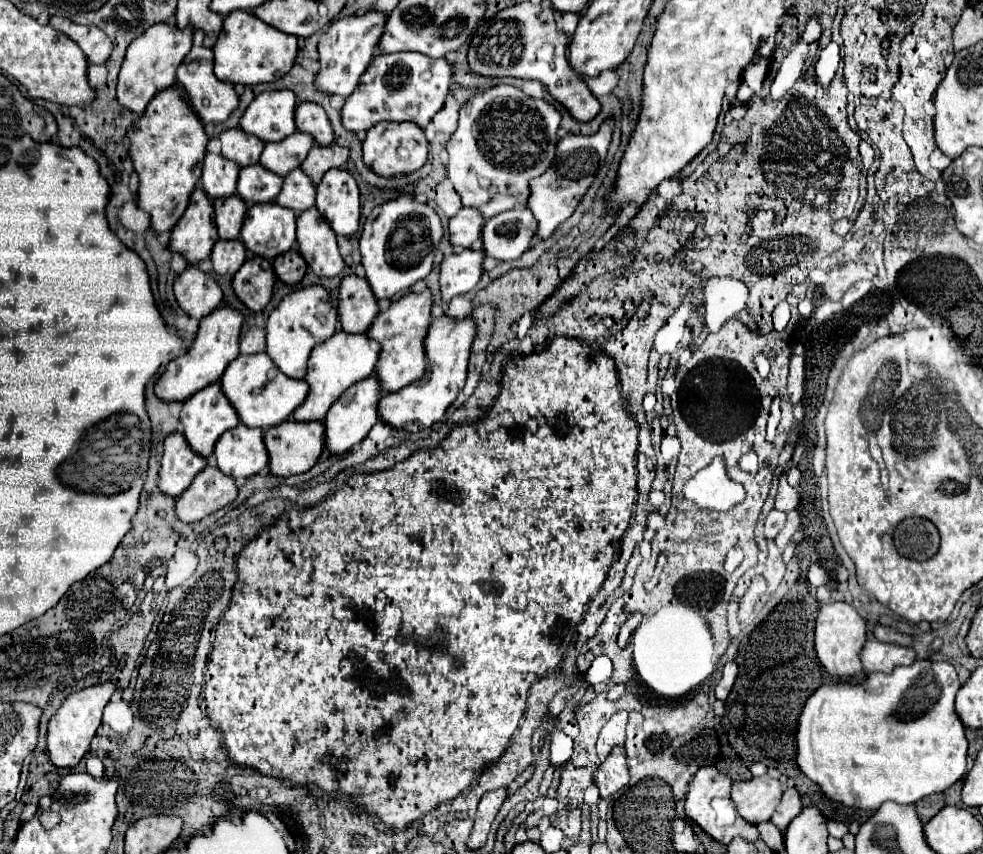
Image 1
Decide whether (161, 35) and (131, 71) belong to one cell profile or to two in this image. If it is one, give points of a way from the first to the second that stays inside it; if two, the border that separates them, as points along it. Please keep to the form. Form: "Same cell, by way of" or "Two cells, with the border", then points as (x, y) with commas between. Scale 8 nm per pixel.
Same cell, by way of (149, 54)

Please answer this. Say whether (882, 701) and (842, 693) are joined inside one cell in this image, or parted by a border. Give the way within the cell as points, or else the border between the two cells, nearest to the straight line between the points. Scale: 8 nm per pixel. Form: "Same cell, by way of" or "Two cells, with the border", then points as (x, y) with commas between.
Same cell, by way of (862, 704)

